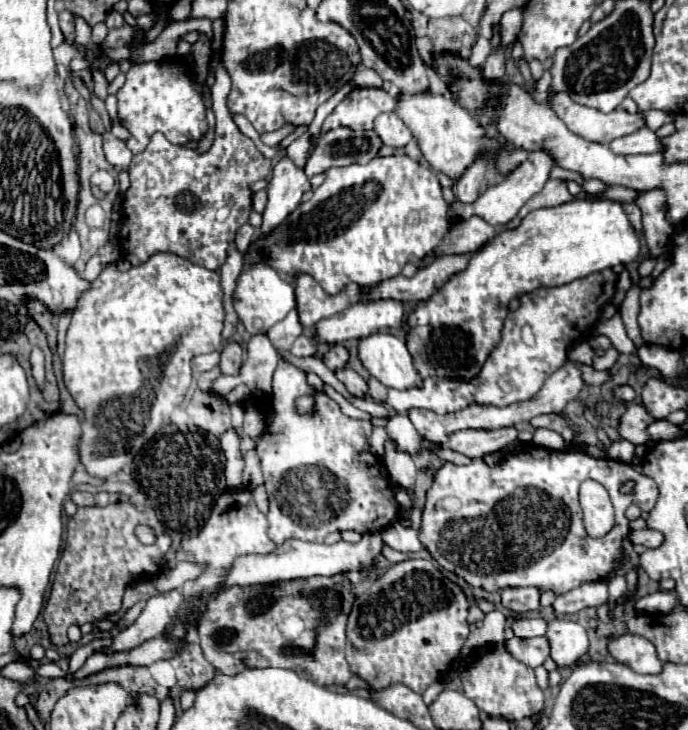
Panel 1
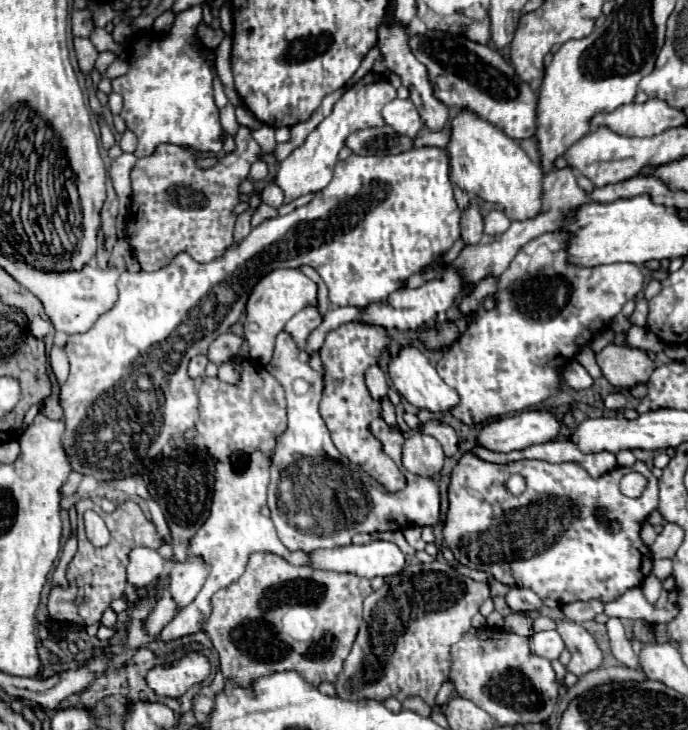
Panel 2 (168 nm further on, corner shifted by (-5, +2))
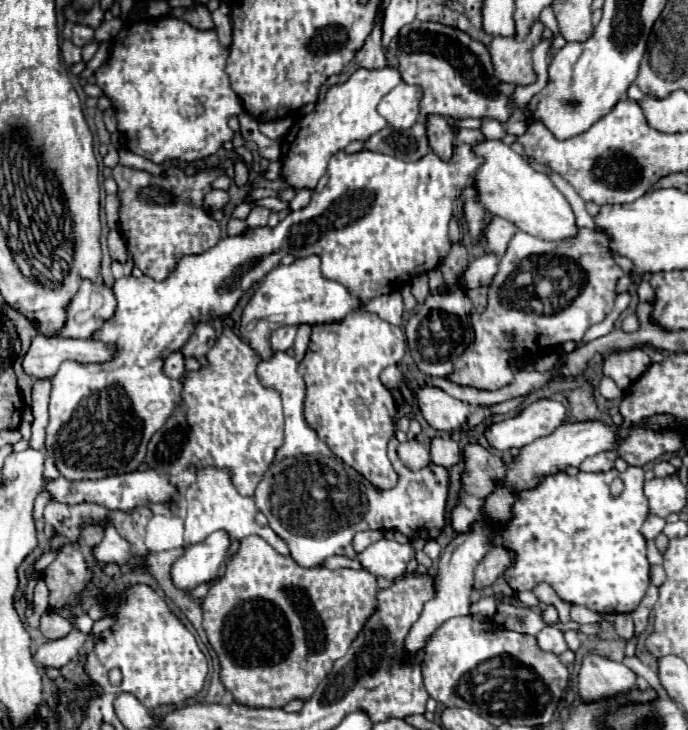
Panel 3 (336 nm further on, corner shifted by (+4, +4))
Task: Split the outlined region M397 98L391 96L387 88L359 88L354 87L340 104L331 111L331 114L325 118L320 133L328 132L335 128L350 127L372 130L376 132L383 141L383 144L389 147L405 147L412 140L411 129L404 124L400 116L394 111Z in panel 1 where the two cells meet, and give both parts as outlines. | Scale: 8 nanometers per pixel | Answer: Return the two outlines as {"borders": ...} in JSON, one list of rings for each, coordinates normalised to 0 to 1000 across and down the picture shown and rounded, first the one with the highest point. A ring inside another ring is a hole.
{"borders":[[[[515,119],[494,142],[472,162],[465,182],[487,175],[544,177],[544,164],[554,155],[573,152],[577,134],[563,121]]],[[[574,152],[551,156],[544,164],[544,179],[565,201],[589,201],[599,192],[597,177]]]]}

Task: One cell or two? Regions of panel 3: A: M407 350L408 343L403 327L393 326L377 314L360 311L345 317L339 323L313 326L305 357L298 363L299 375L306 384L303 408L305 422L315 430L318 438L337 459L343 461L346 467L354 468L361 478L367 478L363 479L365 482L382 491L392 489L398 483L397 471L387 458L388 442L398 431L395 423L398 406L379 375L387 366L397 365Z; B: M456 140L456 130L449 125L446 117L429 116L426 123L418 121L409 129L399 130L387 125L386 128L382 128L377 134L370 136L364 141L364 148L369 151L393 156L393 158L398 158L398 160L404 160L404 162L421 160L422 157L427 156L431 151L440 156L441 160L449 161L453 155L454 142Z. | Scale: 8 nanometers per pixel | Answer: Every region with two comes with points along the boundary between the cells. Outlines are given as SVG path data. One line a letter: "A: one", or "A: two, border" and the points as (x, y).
A: one
B: two, border (426, 123), (427, 140), (432, 150)

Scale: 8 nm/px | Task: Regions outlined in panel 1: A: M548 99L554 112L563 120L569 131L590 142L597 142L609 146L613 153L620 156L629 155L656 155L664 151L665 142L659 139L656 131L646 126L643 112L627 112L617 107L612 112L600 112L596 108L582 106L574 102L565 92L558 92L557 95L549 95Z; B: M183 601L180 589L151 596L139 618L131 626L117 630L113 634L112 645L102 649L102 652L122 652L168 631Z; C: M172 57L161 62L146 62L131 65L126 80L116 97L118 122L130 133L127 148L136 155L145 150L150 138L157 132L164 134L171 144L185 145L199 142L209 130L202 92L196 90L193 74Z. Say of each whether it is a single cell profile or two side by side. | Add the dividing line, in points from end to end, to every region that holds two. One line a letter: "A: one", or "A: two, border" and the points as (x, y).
A: two, border (645, 126), (632, 134), (617, 137), (608, 145)
B: one
C: one

